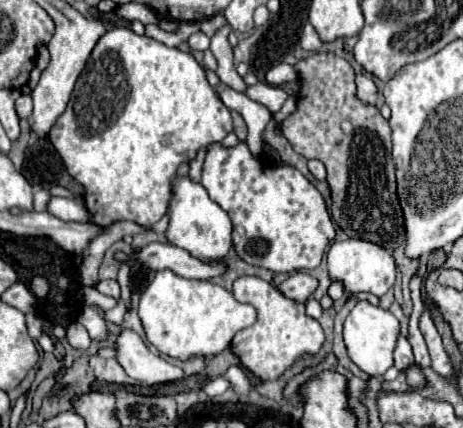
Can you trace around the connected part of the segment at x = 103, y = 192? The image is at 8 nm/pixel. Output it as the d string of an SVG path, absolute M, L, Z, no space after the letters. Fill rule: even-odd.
M111 28L105 32L85 70L81 72L67 110L57 118L49 140L63 158L67 172L85 188L85 204L99 226L131 220L151 228L167 212L171 198L171 178L183 160L195 158L199 148L221 142L233 130L231 112L207 82L205 68L191 52L169 48L149 36L139 36L131 28Z

